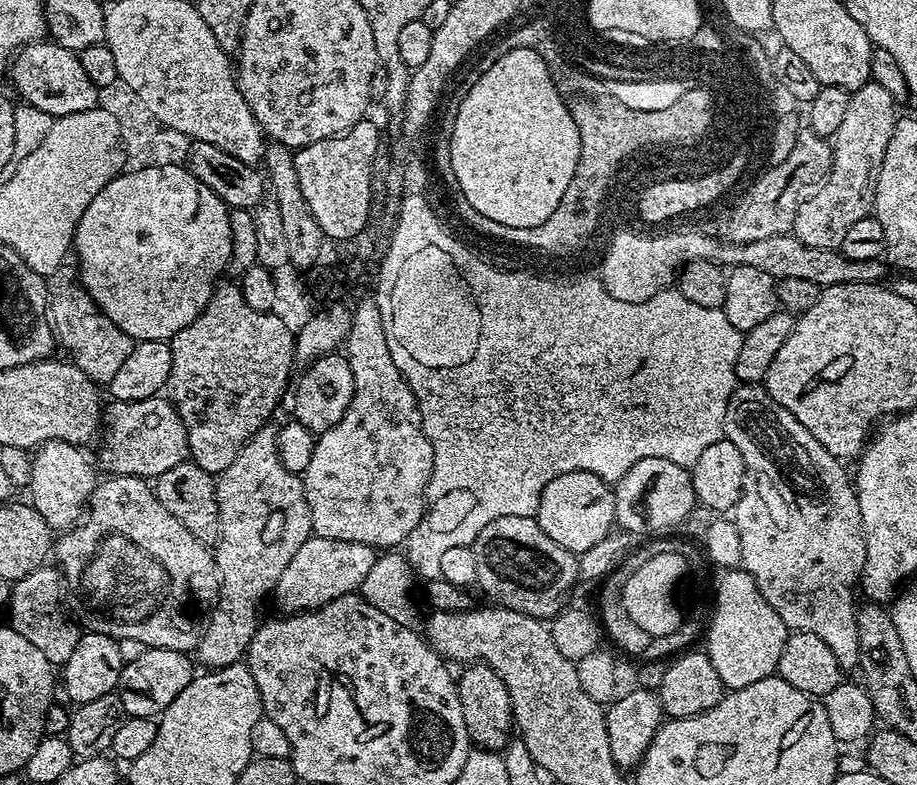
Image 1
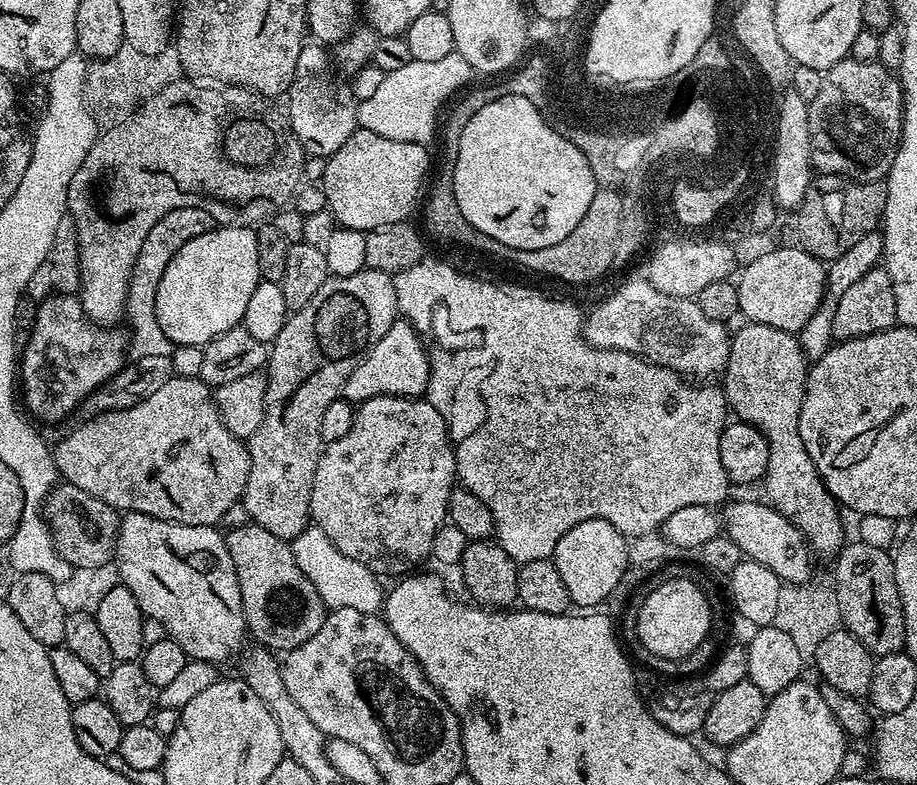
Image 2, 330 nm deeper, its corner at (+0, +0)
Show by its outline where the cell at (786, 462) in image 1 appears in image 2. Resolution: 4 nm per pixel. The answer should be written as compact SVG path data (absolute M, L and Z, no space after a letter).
M751 322L741 325L730 336L728 365L722 373L724 399L737 421L754 426L766 438L770 458L762 487L768 495L765 496L767 503L800 529L813 553L835 553L846 540L844 524L840 521L841 509L828 493L810 454L806 454L806 446L802 446L802 434L798 430L809 361L793 333Z

